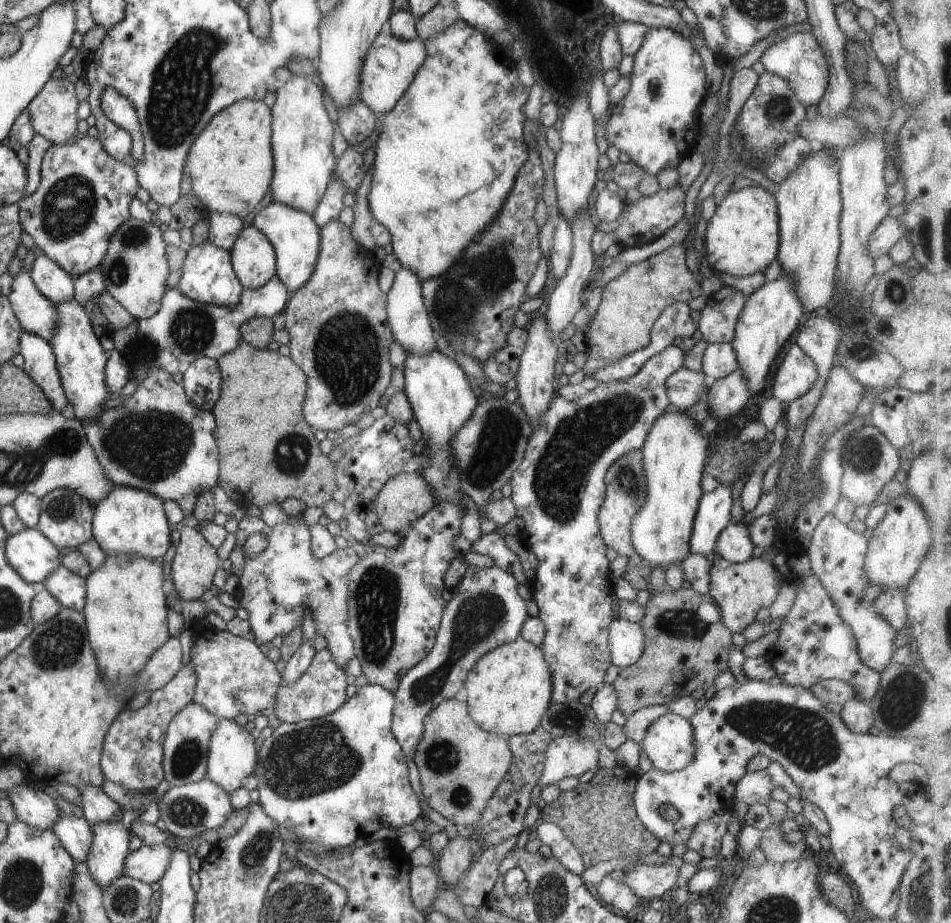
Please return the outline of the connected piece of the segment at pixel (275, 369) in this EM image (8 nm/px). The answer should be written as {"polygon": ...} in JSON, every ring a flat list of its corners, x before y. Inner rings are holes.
{"polygon":[[239,341,238,346,231,352,225,353,220,356,217,360,218,369,220,370,220,377,222,382,220,385,221,396,219,400,215,402,215,406,212,406,210,410,215,416,215,442,217,442,218,448,218,486,223,489,226,496,233,500,237,505,246,507,251,504,261,509,265,504,274,502,280,504,283,499,292,498,300,500,306,507,308,506,320,506,322,507,325,502,332,498,332,492,335,490,336,482,334,477,334,463,327,457,326,454,321,453,318,442,313,437,314,429,311,430,307,426,307,422,303,420,301,416,301,402,303,402,305,391,306,391,306,376,303,371,290,359,280,355,278,352,270,351,268,348,256,349,250,344,243,341],[239,422,247,422,251,424,249,428,249,434,245,430,245,436,239,438]]}

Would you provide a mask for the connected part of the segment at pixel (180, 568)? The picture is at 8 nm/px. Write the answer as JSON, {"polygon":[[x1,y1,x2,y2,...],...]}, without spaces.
{"polygon":[[180,526,179,544,175,548,175,555,170,565,171,584,180,600,197,601,205,599,207,592,212,584,213,573,219,567,216,548,211,546,196,527]]}

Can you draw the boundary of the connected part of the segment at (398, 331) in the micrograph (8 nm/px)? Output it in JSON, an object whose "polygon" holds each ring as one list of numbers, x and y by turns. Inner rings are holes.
{"polygon":[[399,268,394,273,394,281,386,293,387,322,393,340,407,353,417,356,428,355,437,351,435,336,432,333,429,317,422,299,420,278,408,269]]}

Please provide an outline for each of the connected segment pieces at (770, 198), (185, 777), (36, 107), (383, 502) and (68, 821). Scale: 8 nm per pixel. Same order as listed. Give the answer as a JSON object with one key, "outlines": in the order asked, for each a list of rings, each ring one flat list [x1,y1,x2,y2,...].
{"outlines":[[[756,185,743,187,737,192,728,191,723,200,714,208,706,222,704,253,706,261,717,275,724,277,748,277,764,270,776,258,778,247,778,214,775,197,763,187]],[[188,702,167,723,165,740,162,744,162,769,164,780,171,787,192,783,204,778,208,755,208,742,218,717,208,713,196,702]],[[49,77,26,106,34,132,53,145,69,144,75,140,79,102,73,85,64,77]],[[419,471,412,473,397,473,386,480,372,499,369,510,373,511,383,530,397,533,420,516,423,516,435,504,430,487]],[[60,812,55,819,55,824,50,829,75,862,86,862,93,831,92,826,85,819,79,819,73,815,66,816]]]}

